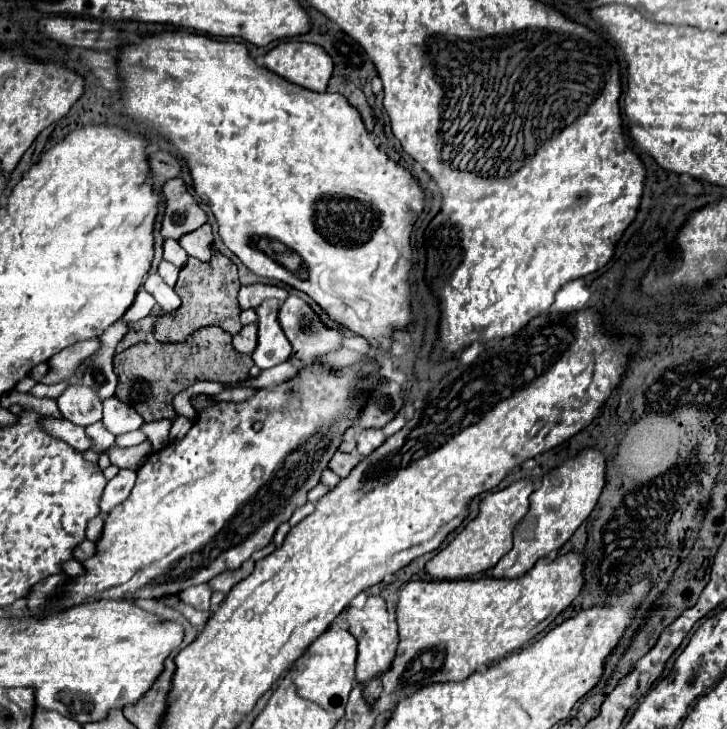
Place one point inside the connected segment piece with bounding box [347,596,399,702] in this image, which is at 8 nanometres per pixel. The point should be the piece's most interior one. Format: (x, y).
(377, 636)

